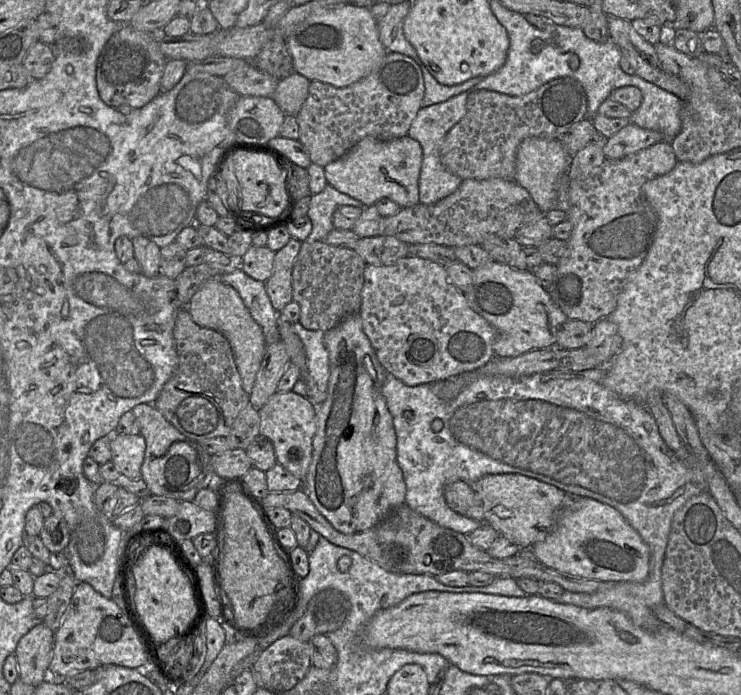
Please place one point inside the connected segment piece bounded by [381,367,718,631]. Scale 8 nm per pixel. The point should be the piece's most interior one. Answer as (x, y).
(565, 428)

